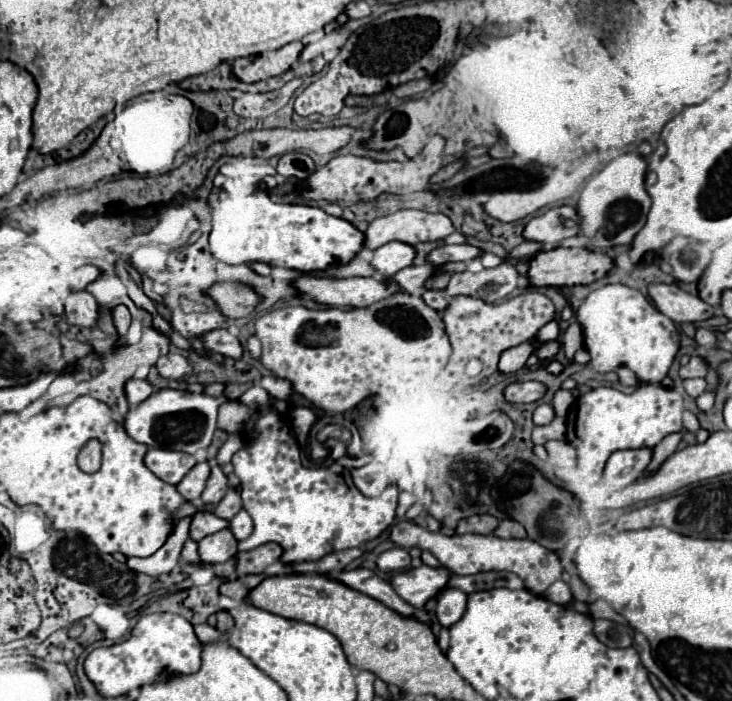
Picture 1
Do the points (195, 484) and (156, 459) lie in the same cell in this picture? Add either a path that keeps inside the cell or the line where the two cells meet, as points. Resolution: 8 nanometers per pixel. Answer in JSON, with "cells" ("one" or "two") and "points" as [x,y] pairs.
{"cells":"two","points":[[176,485],[198,463]]}

